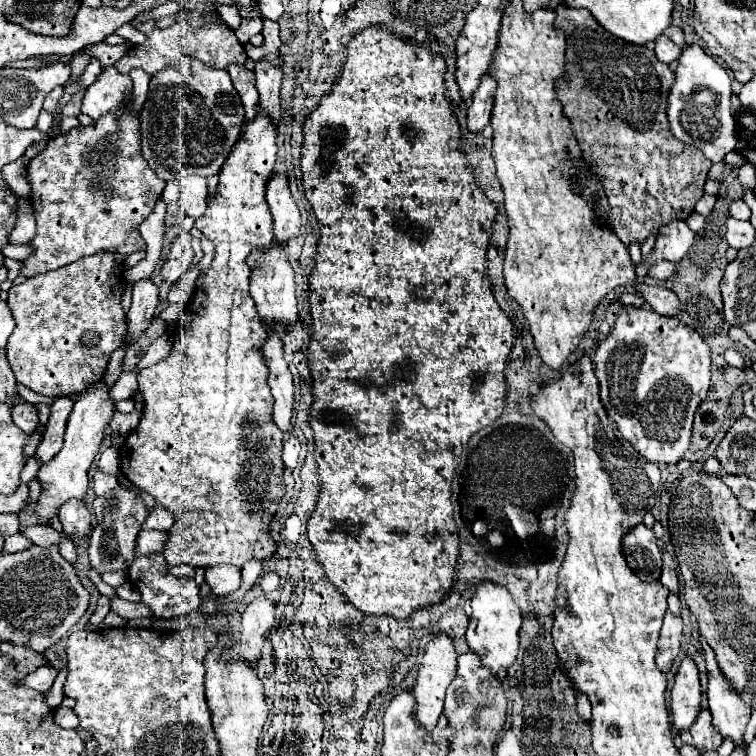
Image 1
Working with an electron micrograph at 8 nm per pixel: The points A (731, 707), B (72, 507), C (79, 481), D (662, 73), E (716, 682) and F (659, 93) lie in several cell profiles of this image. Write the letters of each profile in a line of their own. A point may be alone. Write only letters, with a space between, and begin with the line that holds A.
A E
B
C
D F

